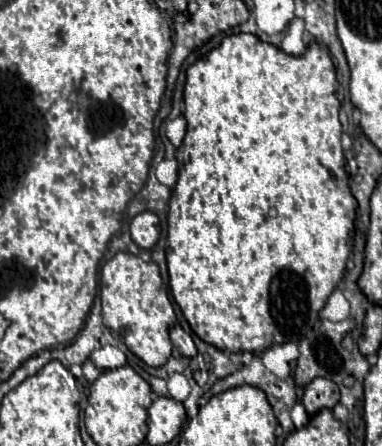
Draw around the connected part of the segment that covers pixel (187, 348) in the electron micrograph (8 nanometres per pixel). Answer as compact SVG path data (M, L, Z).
M175 326L173 332L171 332L171 342L175 346L175 350L181 354L181 356L189 356L189 358L195 358L197 356L197 348L191 340L191 336L181 328L181 326Z

